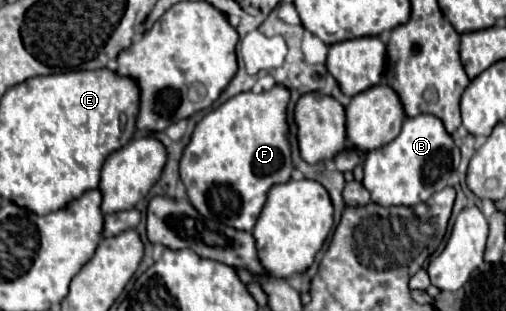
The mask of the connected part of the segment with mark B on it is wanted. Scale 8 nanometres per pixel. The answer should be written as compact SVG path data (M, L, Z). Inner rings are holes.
M431 114L407 118L395 140L387 146L367 152L363 162L363 186L371 194L371 202L381 206L415 206L425 202L431 194L447 186L447 178L459 166L459 148L443 122Z

